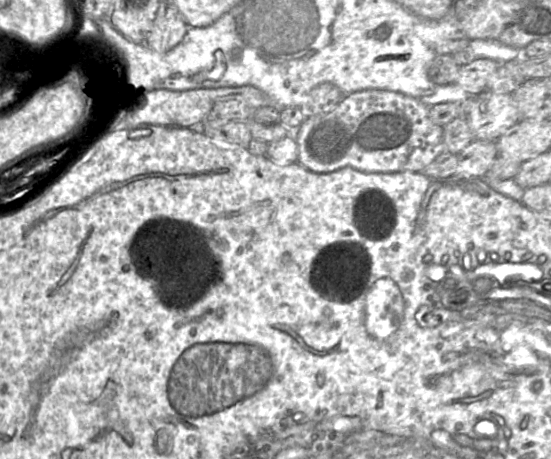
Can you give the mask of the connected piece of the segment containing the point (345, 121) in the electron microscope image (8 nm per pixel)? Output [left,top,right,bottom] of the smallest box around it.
[291,89,445,173]

